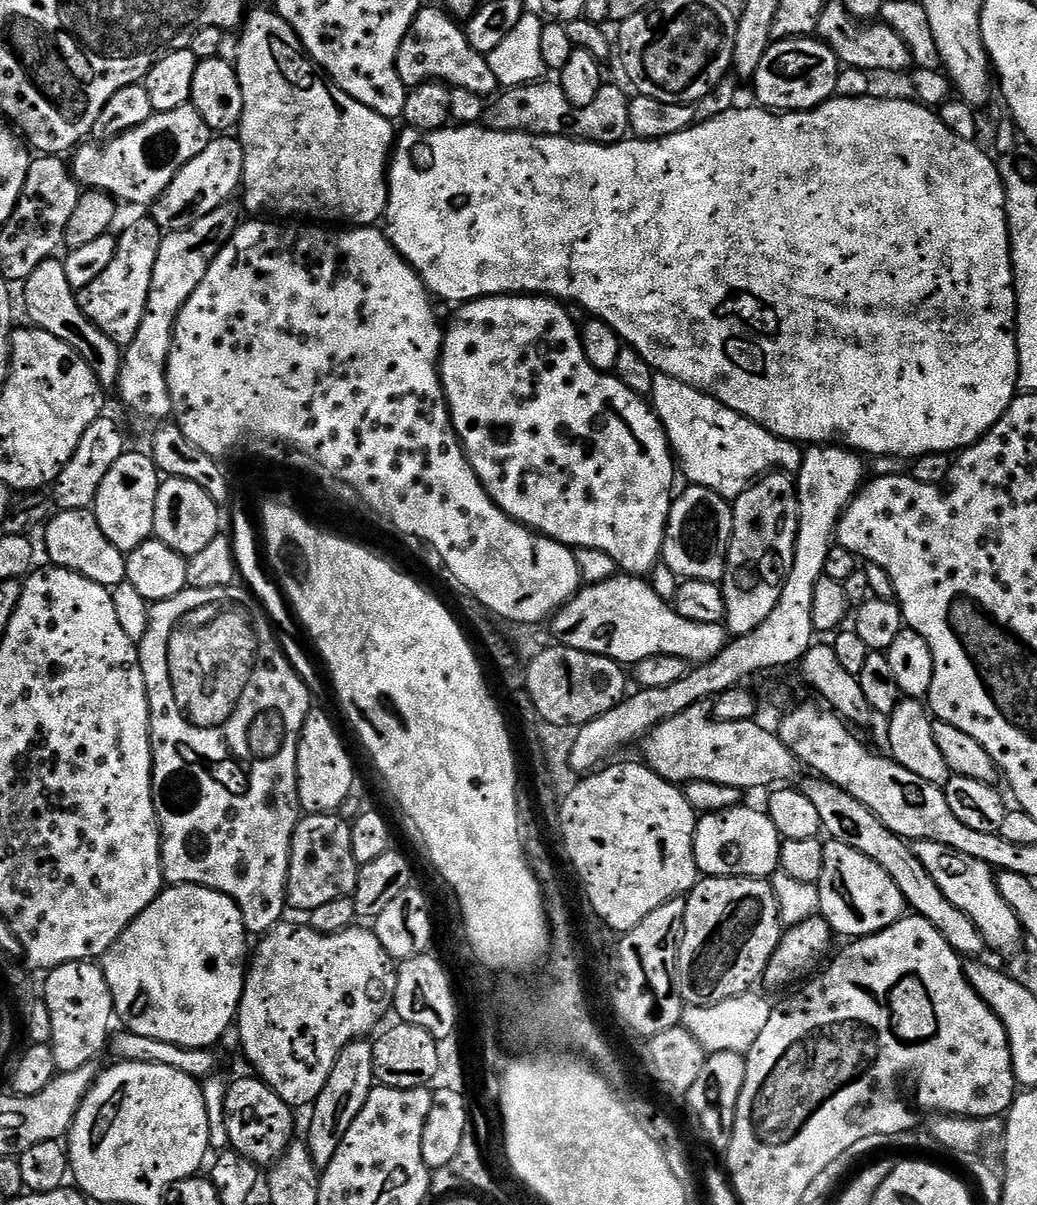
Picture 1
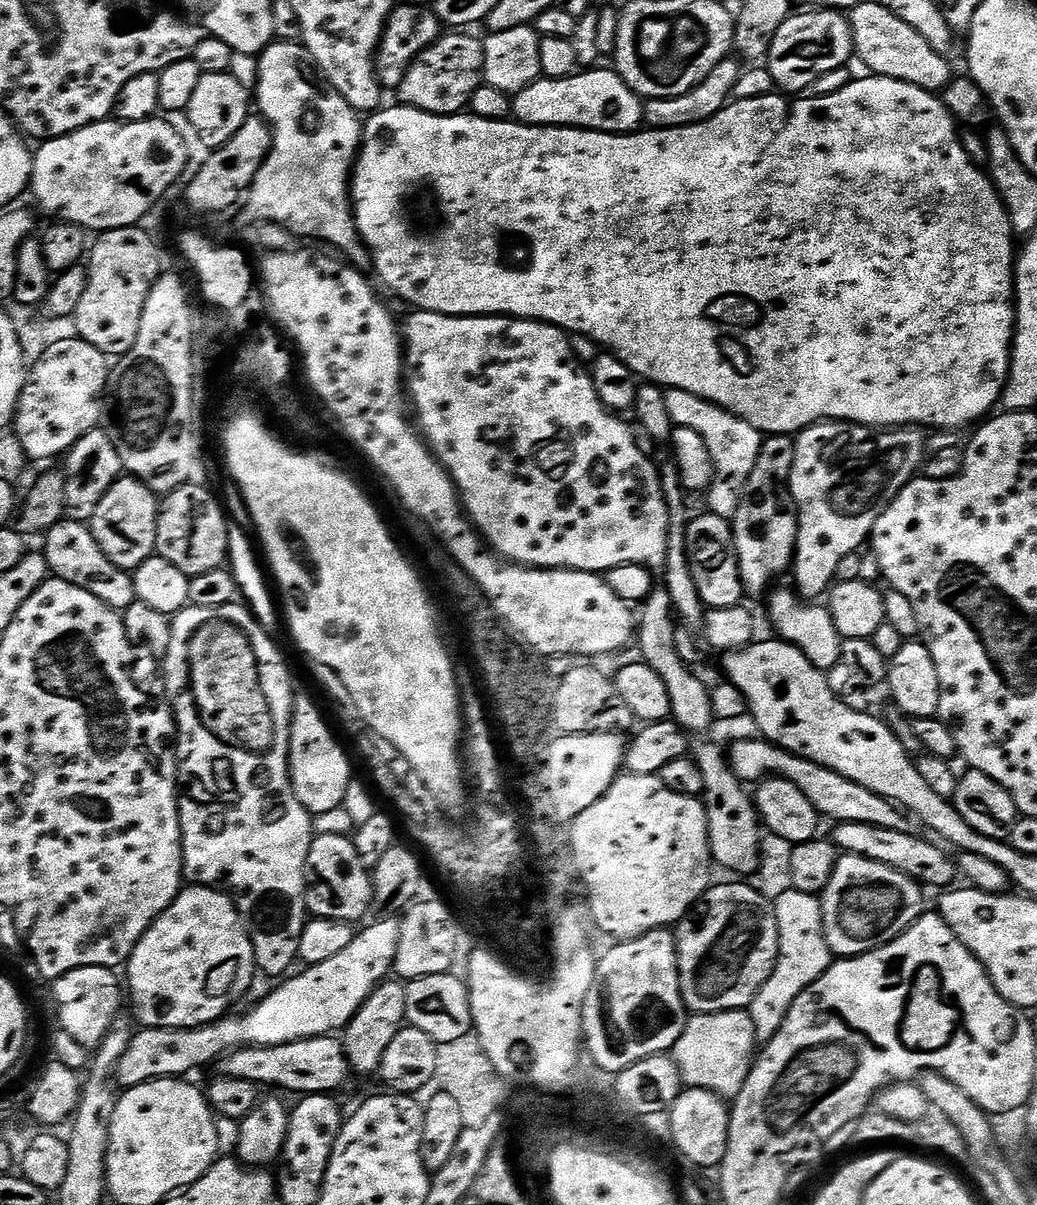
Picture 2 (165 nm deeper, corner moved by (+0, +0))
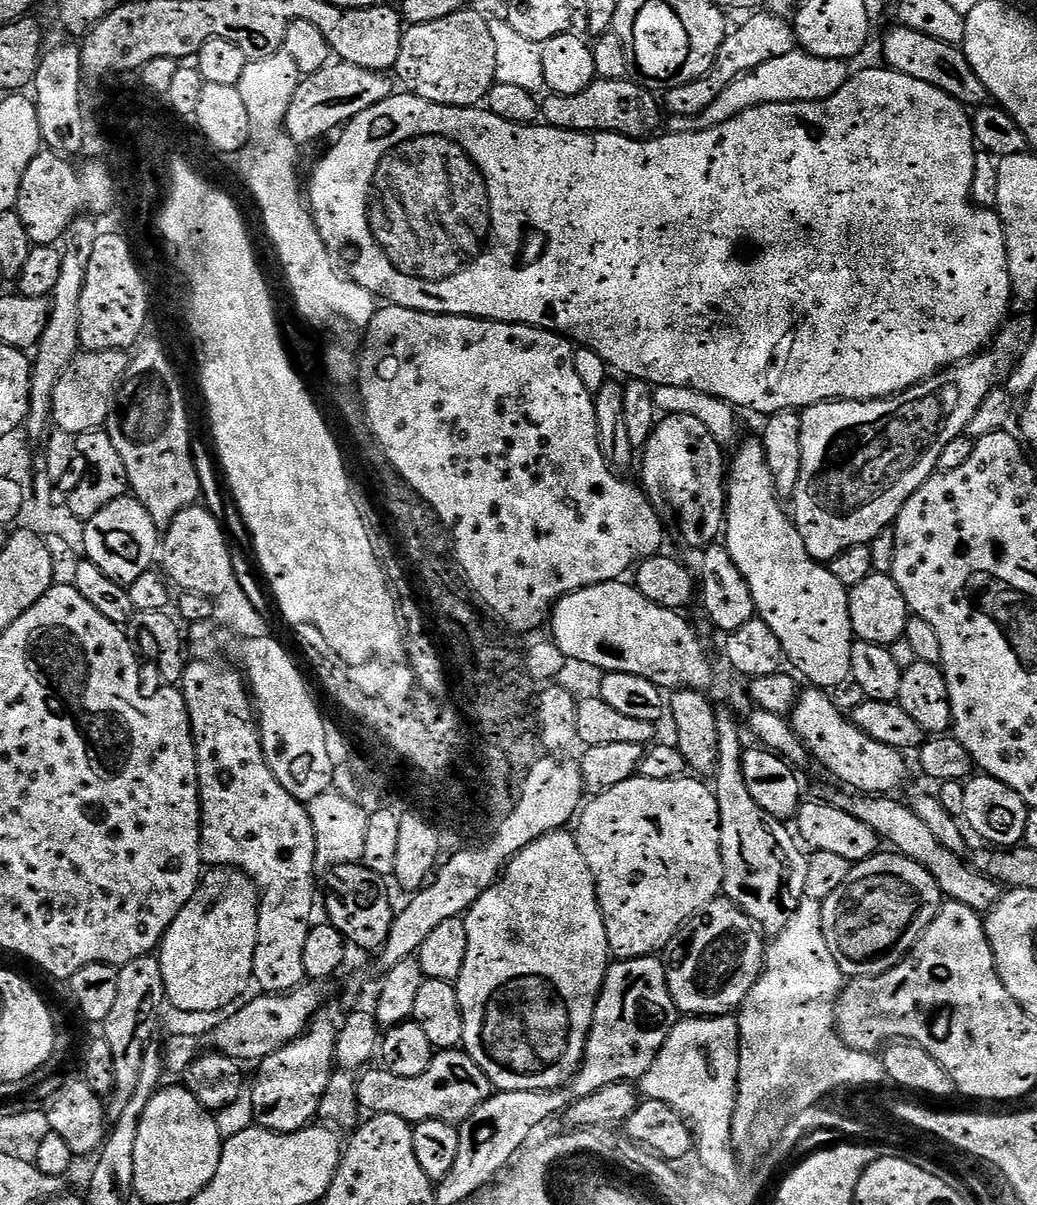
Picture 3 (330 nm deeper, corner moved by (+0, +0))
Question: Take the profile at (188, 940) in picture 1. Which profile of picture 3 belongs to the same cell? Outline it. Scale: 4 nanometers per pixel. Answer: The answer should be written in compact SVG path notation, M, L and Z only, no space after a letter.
M212 868L205 871L200 885L196 887L194 898L186 902L160 942L158 955L167 1003L172 1003L180 1012L223 1013L231 1009L241 999L239 996L247 990L248 984L250 988L253 983L252 967L258 942L259 917L260 894L251 876L235 868Z

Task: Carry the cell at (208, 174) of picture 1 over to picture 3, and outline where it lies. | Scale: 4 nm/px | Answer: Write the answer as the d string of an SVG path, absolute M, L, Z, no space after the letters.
M329 62L322 70L301 79L286 114L285 129L299 146L305 146L311 140L320 140L327 132L335 133L358 118L358 114L370 110L370 106L394 95L394 88L388 79L385 73L364 70L362 66Z

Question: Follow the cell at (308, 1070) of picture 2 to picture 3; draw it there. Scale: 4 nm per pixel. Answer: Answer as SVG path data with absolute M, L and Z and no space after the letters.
M463 1050L437 1051L433 1055L426 1074L418 1074L414 1078L398 1078L394 1074L385 1072L383 1067L372 1066L363 1071L356 1082L356 1098L359 1101L359 1107L365 1113L394 1114L413 1126L427 1120L441 1120L447 1124L459 1126L468 1120L470 1114L474 1114L474 1110L478 1110L478 1106L482 1106L492 1095L494 1095L494 1089L490 1078L486 1078L482 1069Z

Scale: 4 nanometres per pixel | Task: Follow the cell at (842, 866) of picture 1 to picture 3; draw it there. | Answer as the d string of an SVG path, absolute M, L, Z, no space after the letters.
M884 855L853 863L846 882L822 902L822 934L848 978L886 974L898 966L934 922L942 903L940 887L922 865L908 856Z

